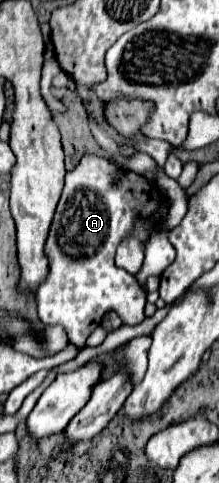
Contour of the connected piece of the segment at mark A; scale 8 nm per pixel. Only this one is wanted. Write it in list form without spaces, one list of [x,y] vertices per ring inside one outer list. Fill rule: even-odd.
[[[83,155],[83,159],[77,163],[73,171],[67,173],[65,177],[65,189],[61,195],[61,201],[57,205],[51,231],[47,237],[45,253],[49,257],[49,277],[45,283],[37,289],[37,313],[39,319],[45,325],[63,325],[67,329],[67,335],[71,335],[71,343],[83,347],[89,333],[101,323],[103,315],[107,311],[115,311],[123,323],[127,325],[137,325],[145,319],[145,303],[147,303],[147,293],[145,293],[145,279],[149,275],[161,275],[167,265],[173,263],[175,259],[175,247],[169,243],[169,233],[167,229],[167,217],[169,217],[169,207],[157,189],[155,183],[143,183],[141,175],[135,171],[123,171],[119,165],[115,165],[111,159],[101,159],[97,155]],[[149,221],[149,239],[147,239],[147,257],[141,270],[133,279],[131,273],[119,269],[115,265],[115,249],[119,241],[123,241],[129,233],[133,233],[137,223]]]

